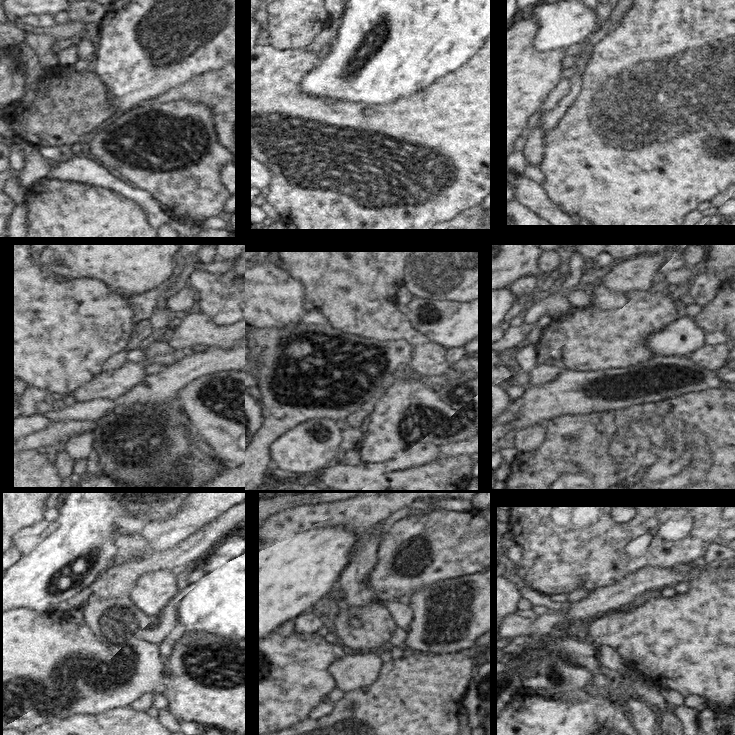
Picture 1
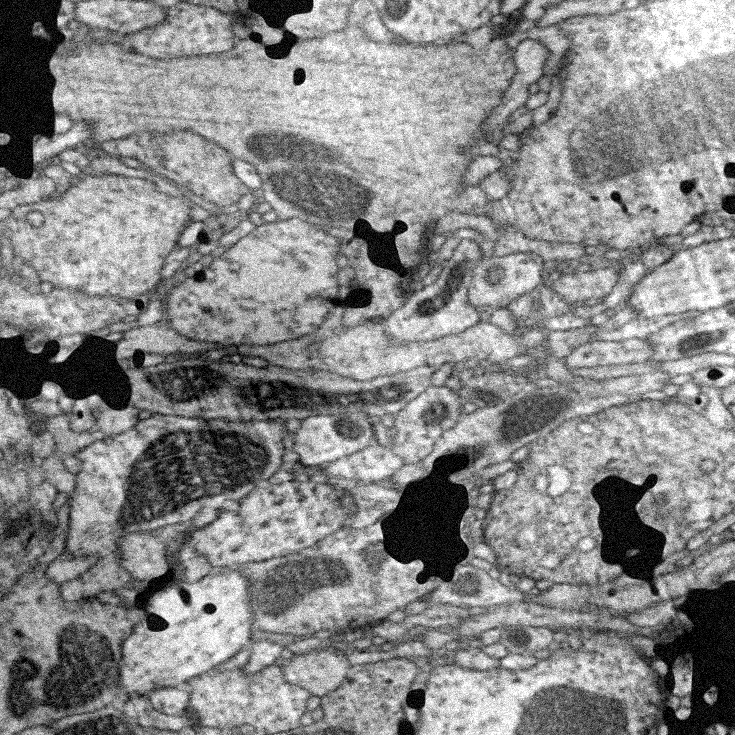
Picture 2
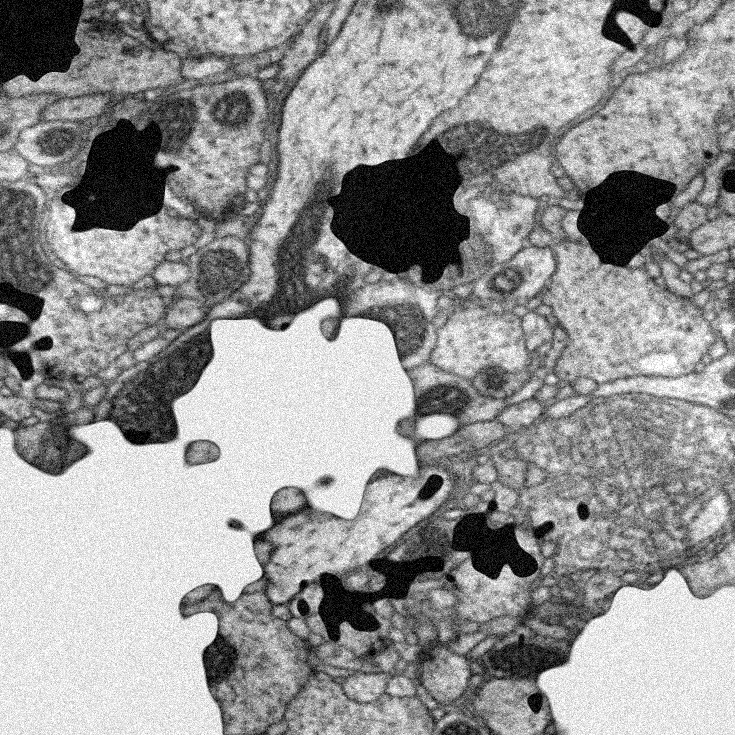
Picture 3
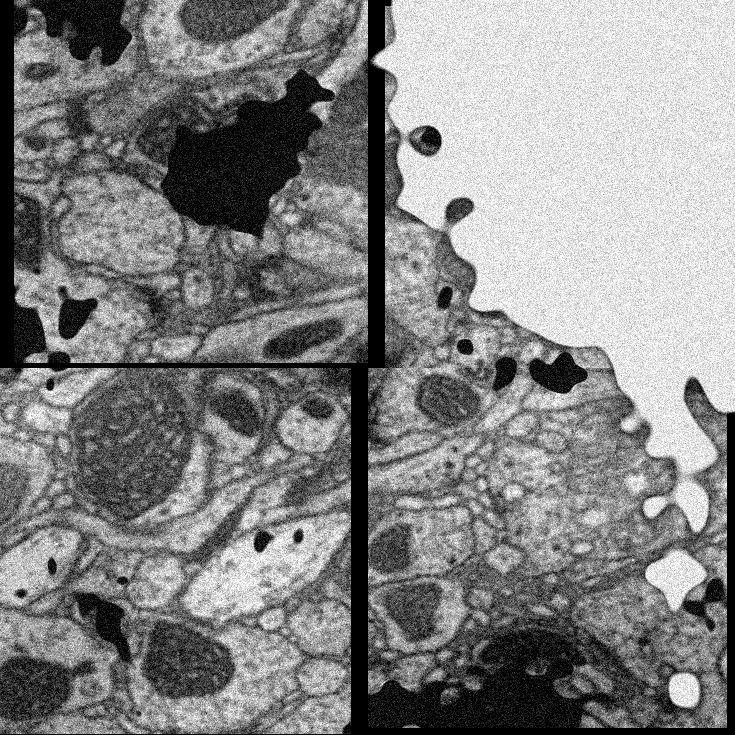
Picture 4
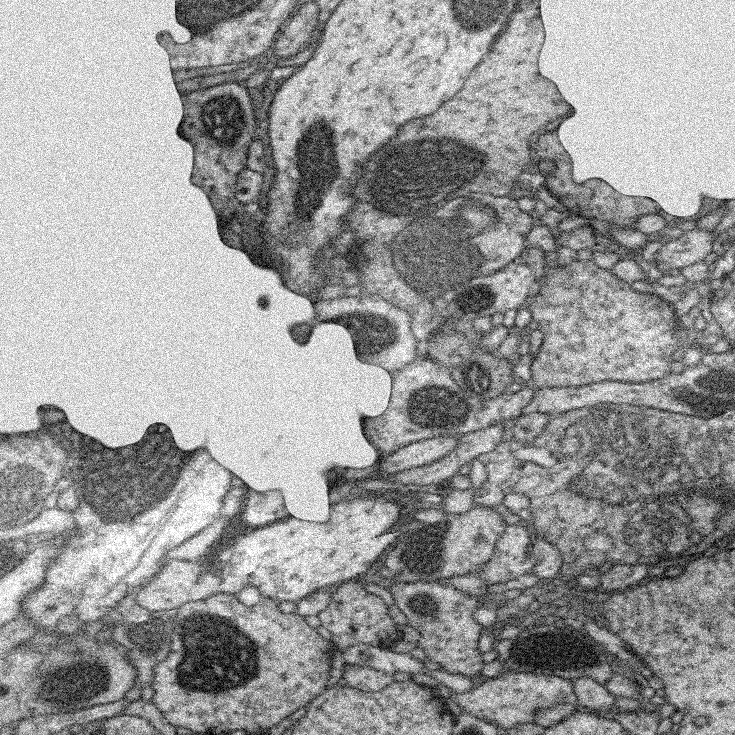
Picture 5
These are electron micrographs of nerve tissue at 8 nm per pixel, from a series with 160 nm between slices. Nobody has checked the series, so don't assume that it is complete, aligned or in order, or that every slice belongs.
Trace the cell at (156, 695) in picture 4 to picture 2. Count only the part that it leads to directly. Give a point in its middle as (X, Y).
(223, 700)

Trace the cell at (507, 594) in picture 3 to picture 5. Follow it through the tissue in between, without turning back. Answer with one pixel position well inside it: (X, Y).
(510, 560)

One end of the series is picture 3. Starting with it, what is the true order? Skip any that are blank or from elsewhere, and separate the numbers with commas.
3, 5, 4, 1, 2

